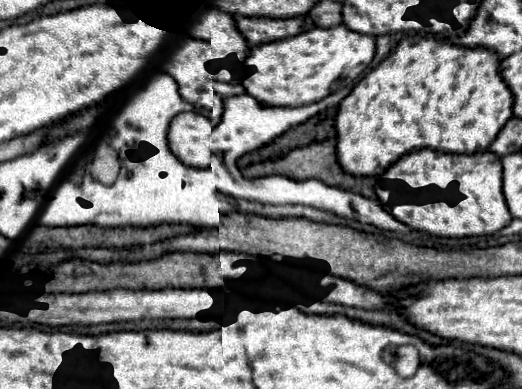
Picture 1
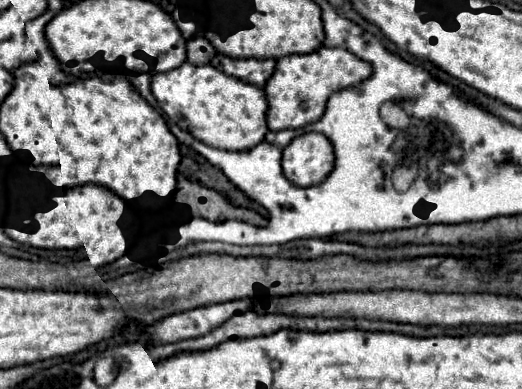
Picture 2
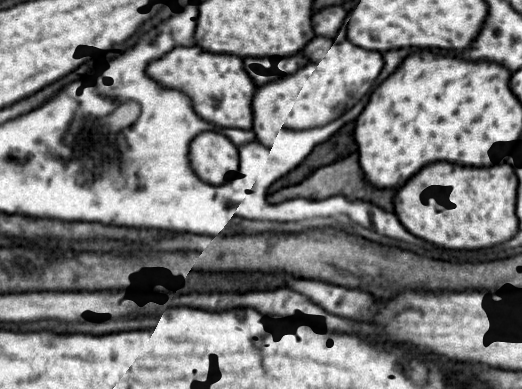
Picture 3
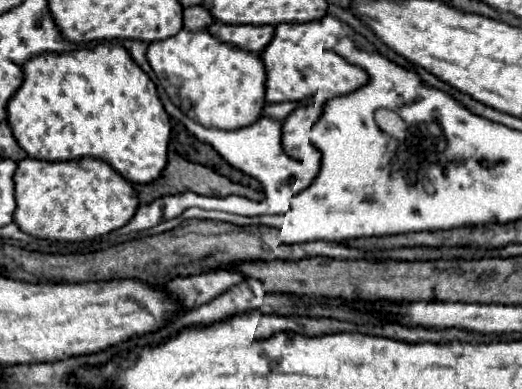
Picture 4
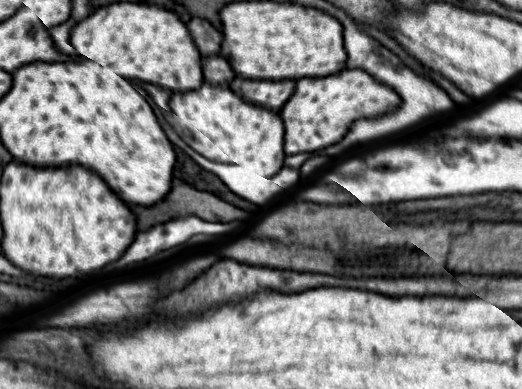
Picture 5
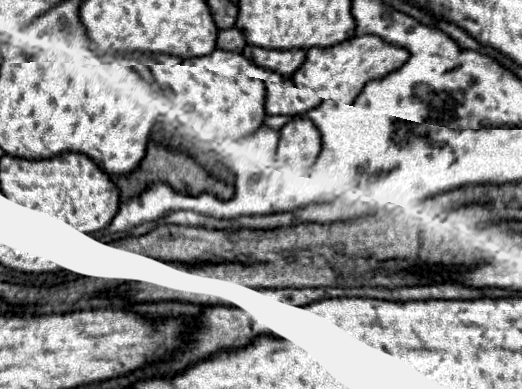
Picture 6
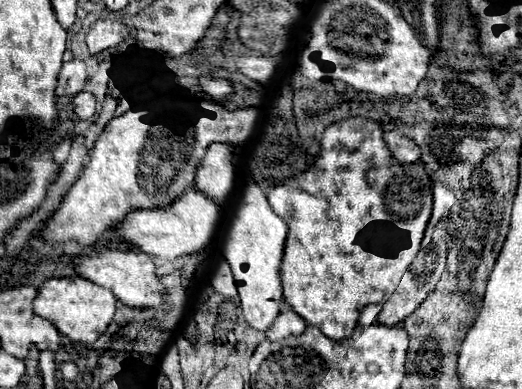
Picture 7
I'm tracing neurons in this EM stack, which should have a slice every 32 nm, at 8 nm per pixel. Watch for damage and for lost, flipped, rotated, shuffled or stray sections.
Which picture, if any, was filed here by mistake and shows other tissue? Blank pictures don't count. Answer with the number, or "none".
7

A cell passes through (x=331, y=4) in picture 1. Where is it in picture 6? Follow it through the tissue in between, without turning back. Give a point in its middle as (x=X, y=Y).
(x=232, y=40)

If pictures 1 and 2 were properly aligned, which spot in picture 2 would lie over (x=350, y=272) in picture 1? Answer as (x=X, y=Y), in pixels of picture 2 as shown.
(x=169, y=308)

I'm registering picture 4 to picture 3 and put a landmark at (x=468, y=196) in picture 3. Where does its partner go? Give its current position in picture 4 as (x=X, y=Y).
(x=63, y=190)

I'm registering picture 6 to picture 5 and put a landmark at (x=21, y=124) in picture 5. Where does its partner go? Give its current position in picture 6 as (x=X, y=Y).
(x=8, y=120)

